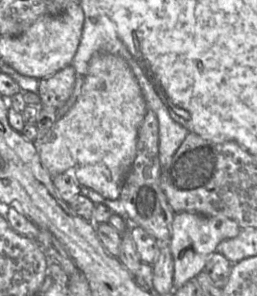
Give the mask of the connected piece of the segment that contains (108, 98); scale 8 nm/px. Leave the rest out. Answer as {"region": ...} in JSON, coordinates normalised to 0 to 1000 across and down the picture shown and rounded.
{"region":[[[393,176],[370,182],[342,220],[339,260],[292,351],[198,439],[140,480],[163,557],[198,598],[268,584],[311,622],[428,676],[463,672],[482,608],[525,541],[537,439],[576,361],[506,223],[467,189]]]}

